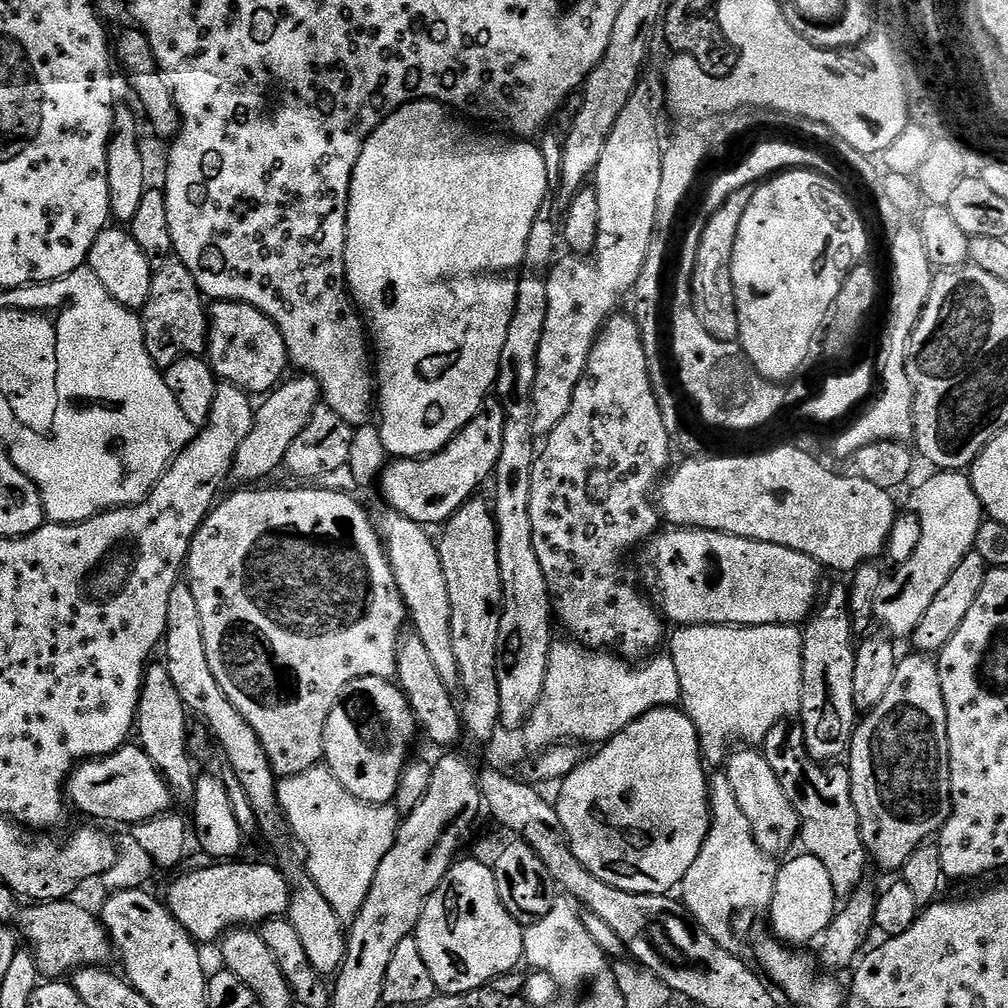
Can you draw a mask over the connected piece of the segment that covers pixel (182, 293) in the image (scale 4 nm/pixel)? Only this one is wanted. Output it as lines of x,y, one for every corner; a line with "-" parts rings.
172,258
155,269
152,274
152,285
150,286
150,298
142,309
140,321
144,327
144,341
150,358
156,363
157,368
163,370
169,368
182,356
200,356
208,347
208,314
206,311
206,300
202,295
200,287
196,284
194,274
186,270
186,266
179,260

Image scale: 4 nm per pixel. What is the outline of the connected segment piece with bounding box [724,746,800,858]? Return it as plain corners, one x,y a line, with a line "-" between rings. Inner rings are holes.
742,746
733,749
725,759
724,773
735,796
735,801
742,809
750,823
752,837
755,838
759,848
773,858
783,857
799,839
800,819
797,812
790,805
782,790
781,783
774,775
764,754
755,747

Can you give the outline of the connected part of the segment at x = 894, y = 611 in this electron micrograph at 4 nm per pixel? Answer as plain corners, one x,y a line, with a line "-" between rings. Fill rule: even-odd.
936,470
931,474
929,480
922,481
912,492
912,508
920,519
920,537
908,561
881,583
876,595
875,619
879,623
881,620
893,637
911,637
918,622
922,622
922,614
930,610
930,602
938,598
938,590
946,586
946,578
954,574
954,566
975,549
978,526
986,519
971,479
963,471

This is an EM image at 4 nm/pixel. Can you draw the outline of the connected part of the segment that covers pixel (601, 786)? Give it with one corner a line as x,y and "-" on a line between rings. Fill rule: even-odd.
679,707
655,708
646,714
642,714
626,730
619,732
617,736
607,741
592,757
581,759
580,765
559,785
560,797
555,797
556,813
562,818
562,826
568,835
568,841
572,843
572,853
602,882
610,886
618,886
618,890
626,890
630,894
654,894
655,896
667,896
673,890
679,889
680,883
686,878
686,870
694,866
694,858
702,850
702,846
708,837
710,813
708,810
708,781
709,773
704,773
706,761
700,750
700,735
696,733
694,722

